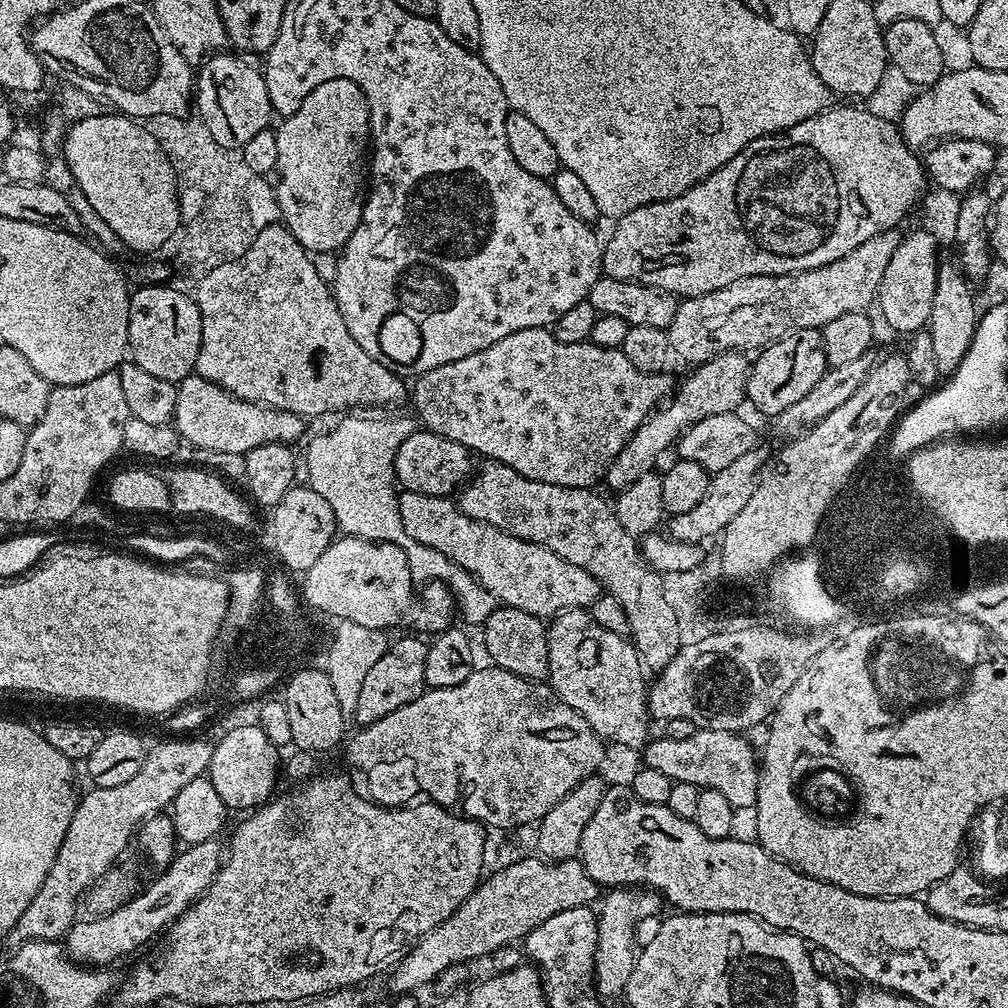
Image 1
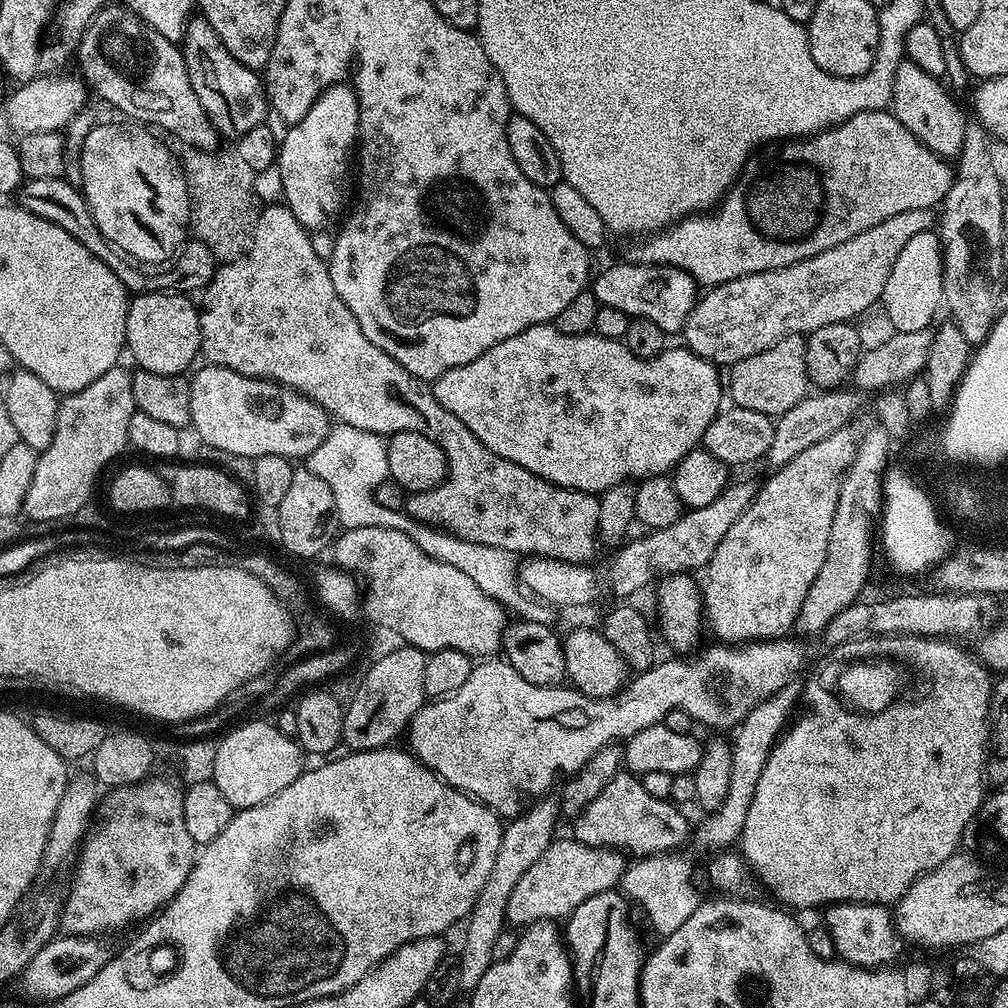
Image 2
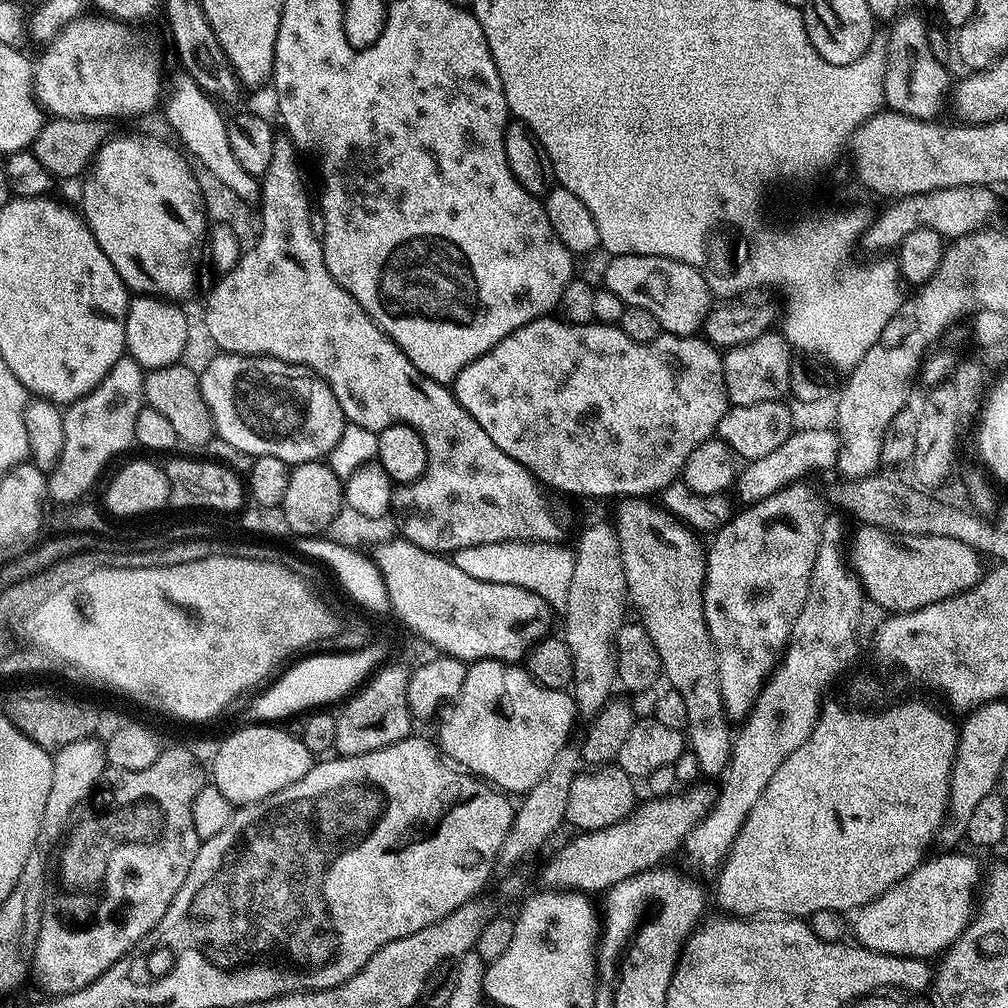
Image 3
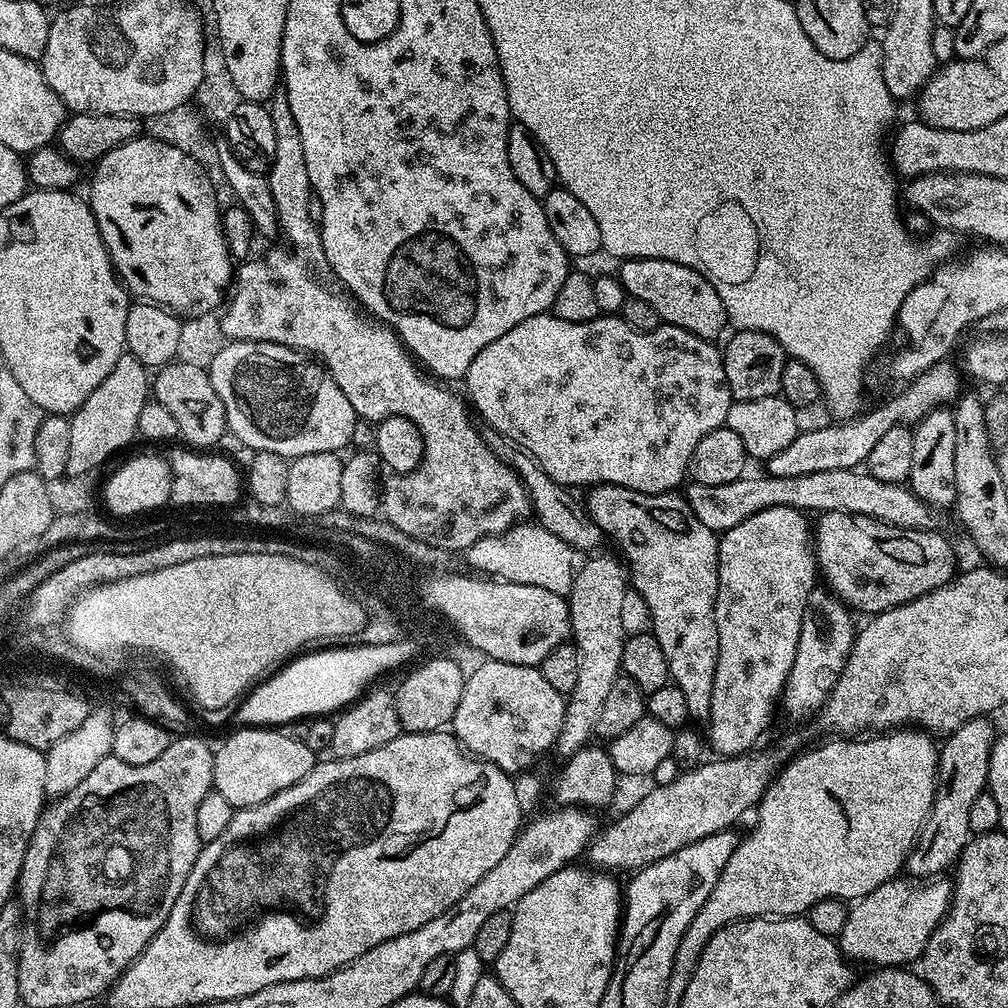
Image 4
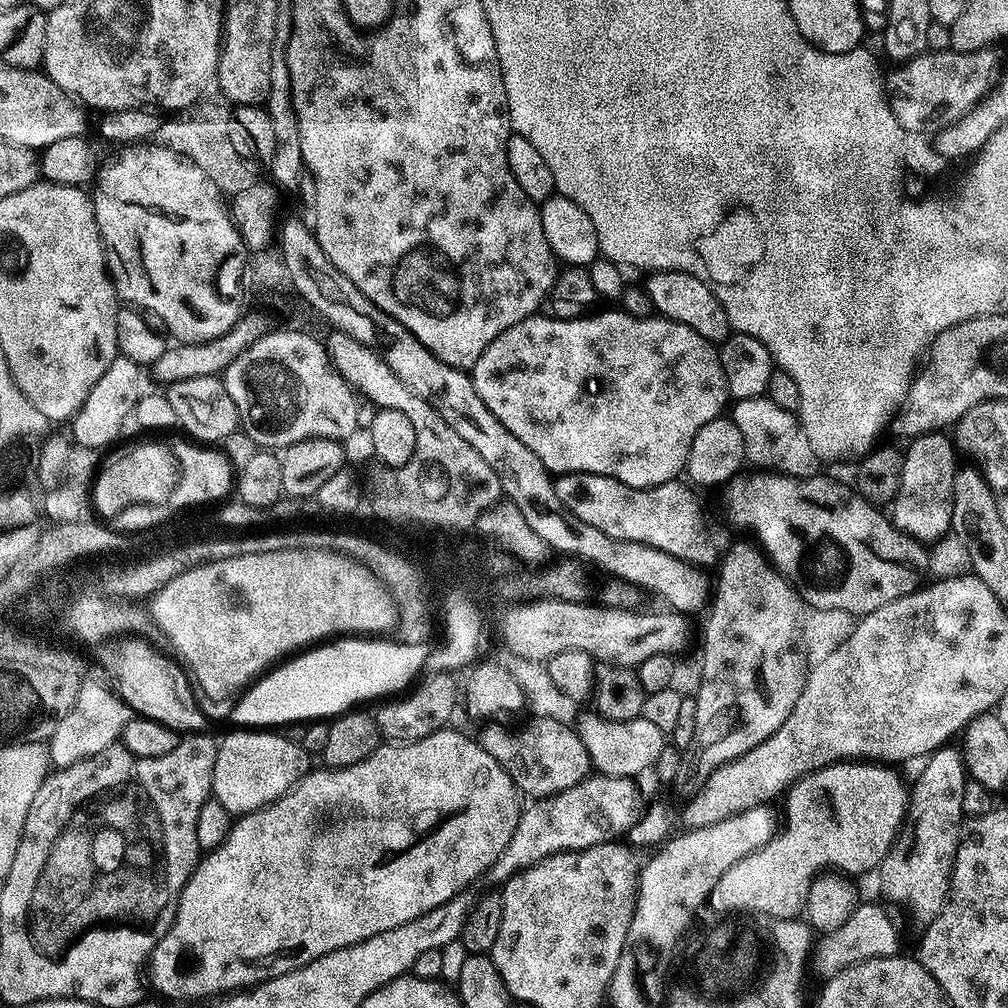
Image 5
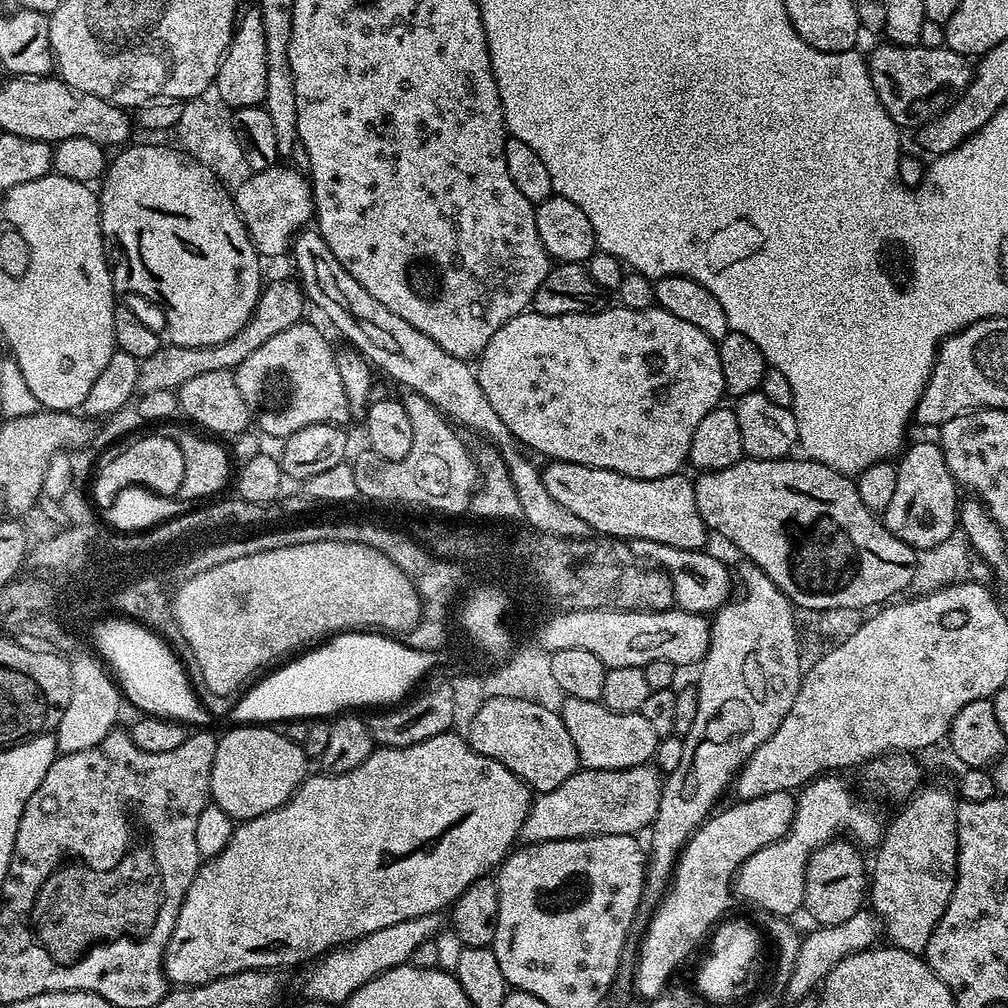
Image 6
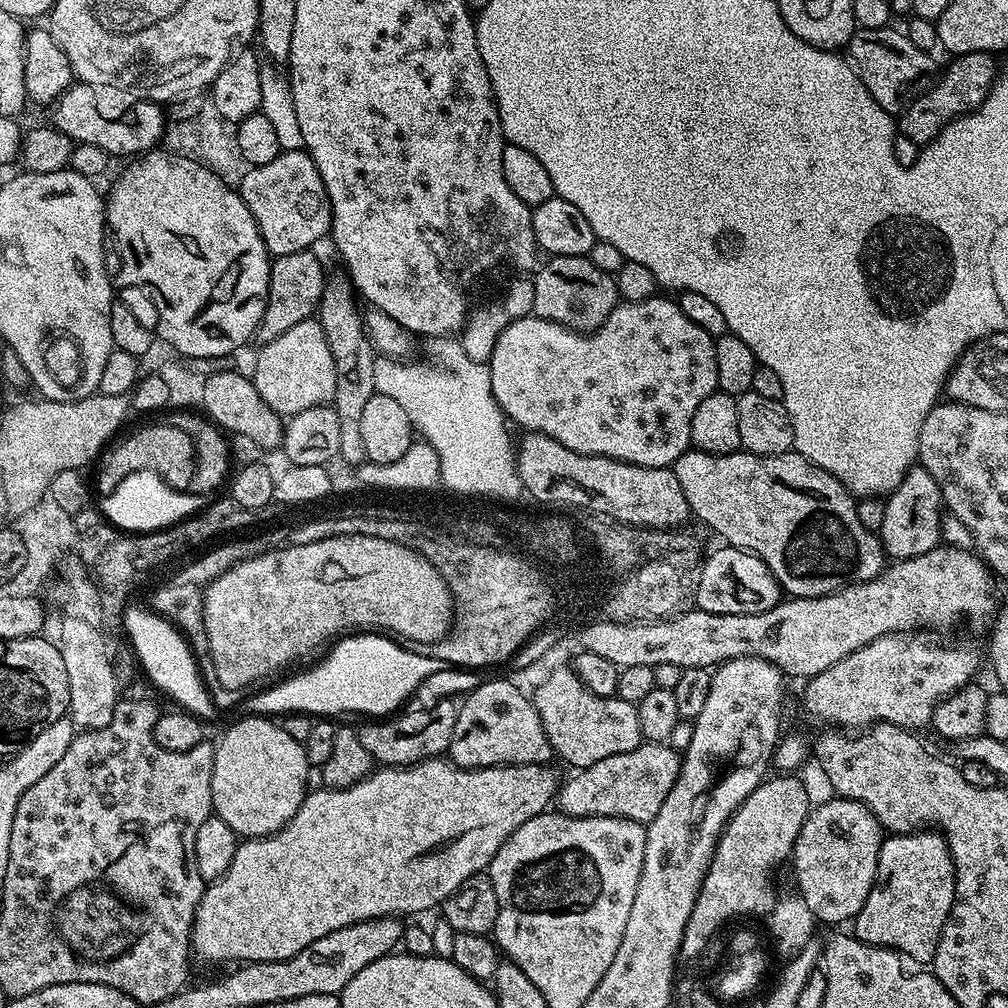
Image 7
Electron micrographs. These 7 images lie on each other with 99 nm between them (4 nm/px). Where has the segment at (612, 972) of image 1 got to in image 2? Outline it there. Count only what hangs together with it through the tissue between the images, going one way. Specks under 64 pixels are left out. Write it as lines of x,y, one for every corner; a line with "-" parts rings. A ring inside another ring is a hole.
682,853
639,857
625,869
620,883
625,897
642,908
651,926
660,932
661,937
678,930
702,903
702,895
700,896
694,882
694,864

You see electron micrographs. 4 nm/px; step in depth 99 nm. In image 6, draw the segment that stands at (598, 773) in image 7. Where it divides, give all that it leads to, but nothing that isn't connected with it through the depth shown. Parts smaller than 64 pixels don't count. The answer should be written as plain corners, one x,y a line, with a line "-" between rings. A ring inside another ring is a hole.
651,763
626,770
594,770
581,767
562,786
541,792
533,799
519,839
524,844
541,840
573,840
583,836
640,834
658,814
662,776

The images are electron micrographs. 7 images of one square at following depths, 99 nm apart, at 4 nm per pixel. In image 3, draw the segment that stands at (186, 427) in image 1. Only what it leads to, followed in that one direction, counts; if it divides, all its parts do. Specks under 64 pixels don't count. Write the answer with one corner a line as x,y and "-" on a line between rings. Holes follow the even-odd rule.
233,352
216,354
216,357
200,372
200,389
202,390
202,398
206,400
206,406
212,415
212,427
215,435
230,442
230,446
238,446
238,450
246,450
246,454
250,454
254,458
258,456
282,458
282,462
286,462
289,466
305,464
311,460
324,460
328,453
334,450
334,446
338,446
338,438
342,438
344,433
346,423
344,411
342,406
338,406
338,398
334,398
334,390
330,390
328,383
318,373
311,372
310,369
301,364
282,362
278,358
270,358
269,356
239,356

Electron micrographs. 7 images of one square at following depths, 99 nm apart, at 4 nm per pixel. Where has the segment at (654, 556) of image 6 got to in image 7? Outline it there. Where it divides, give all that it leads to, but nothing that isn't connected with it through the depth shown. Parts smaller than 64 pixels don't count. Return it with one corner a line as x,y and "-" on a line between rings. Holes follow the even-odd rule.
720,546
717,552
703,557
694,577
694,604
710,614
762,614
782,599
780,583
762,558
752,552
731,546

